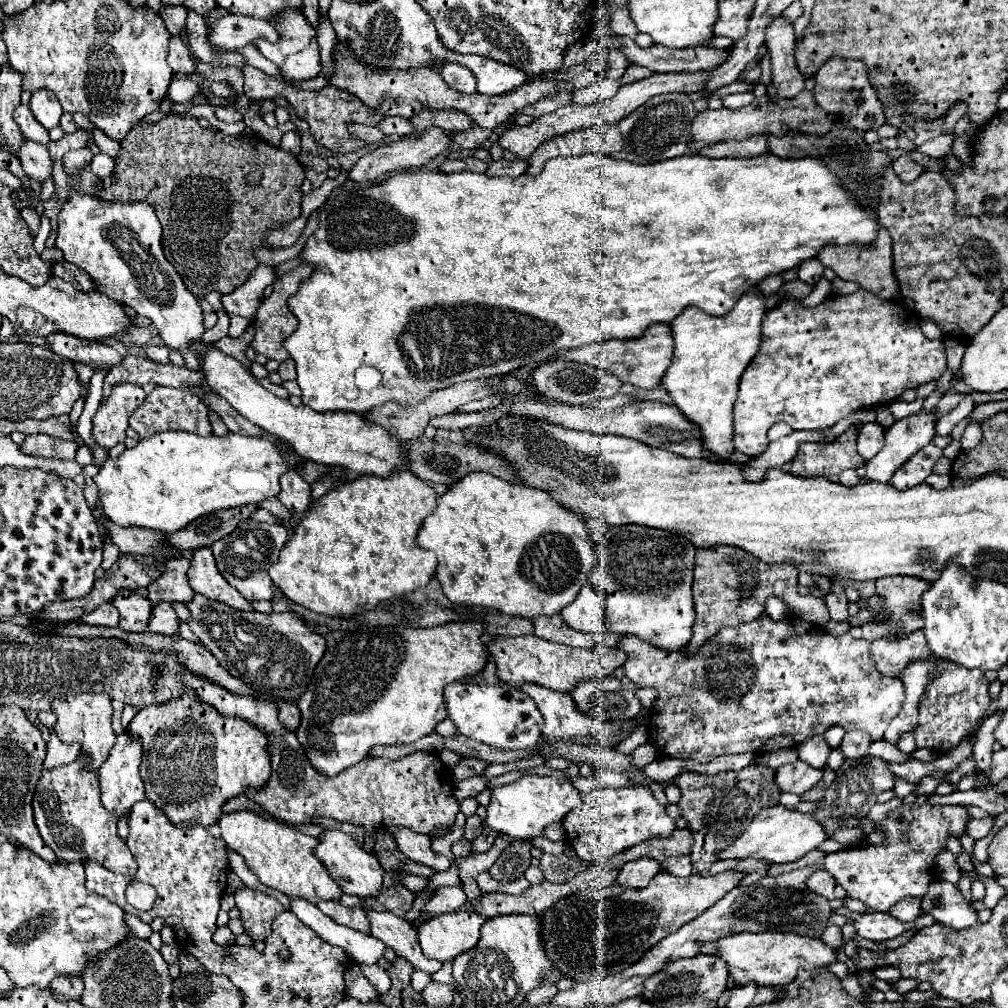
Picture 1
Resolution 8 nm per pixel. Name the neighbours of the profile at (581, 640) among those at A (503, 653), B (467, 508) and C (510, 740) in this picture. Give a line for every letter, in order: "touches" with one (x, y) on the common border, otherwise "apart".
A: touches (560, 642)
B: touches (545, 614)
C: apart

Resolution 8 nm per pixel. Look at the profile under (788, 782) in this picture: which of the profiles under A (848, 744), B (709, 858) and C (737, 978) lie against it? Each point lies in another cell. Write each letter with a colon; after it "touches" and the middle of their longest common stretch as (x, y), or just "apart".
A: apart
B: touches (776, 782)
C: apart

